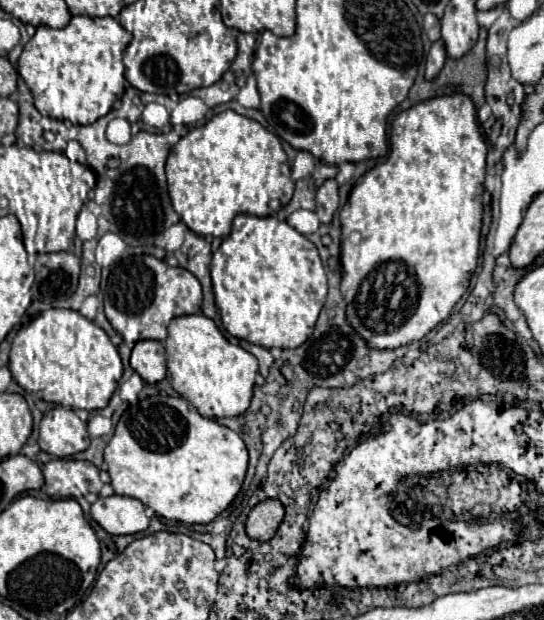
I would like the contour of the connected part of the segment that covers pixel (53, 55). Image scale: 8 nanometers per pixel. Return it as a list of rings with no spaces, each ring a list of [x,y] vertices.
[[[72,16],[68,26],[56,30],[40,26],[18,58],[18,72],[30,88],[38,112],[84,126],[106,116],[124,94],[122,54],[130,40],[132,34],[110,16]]]

